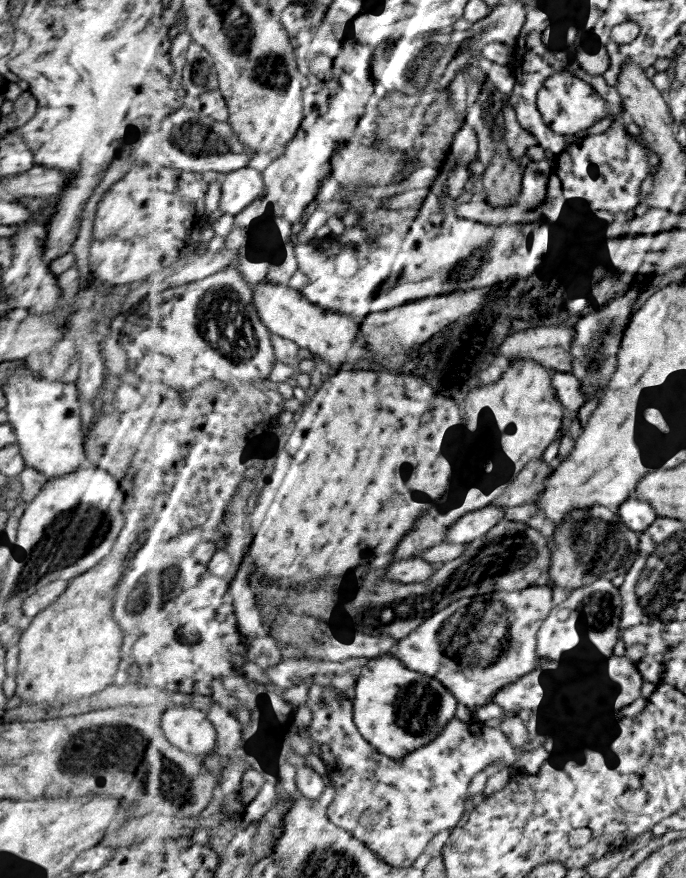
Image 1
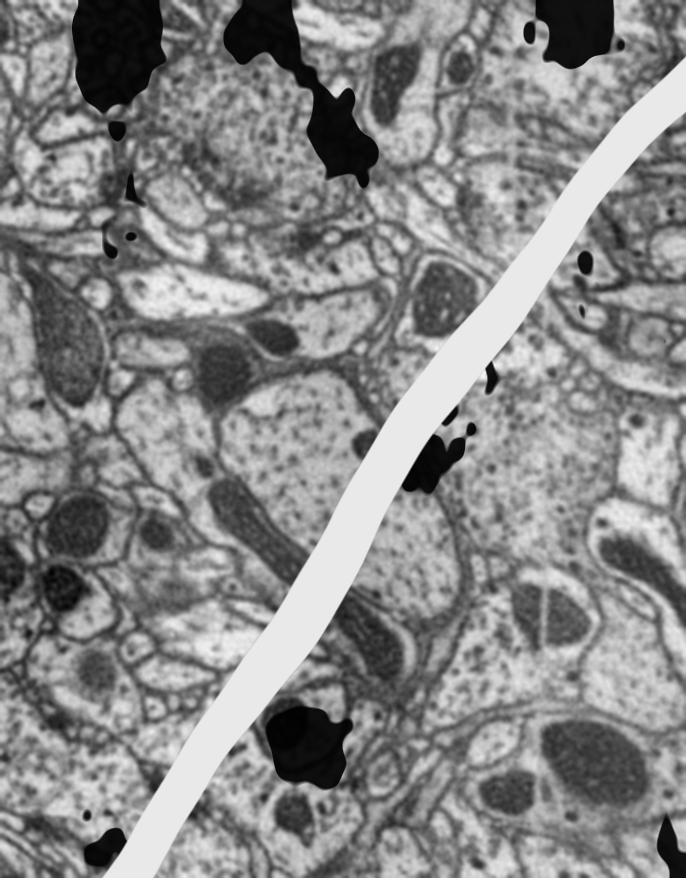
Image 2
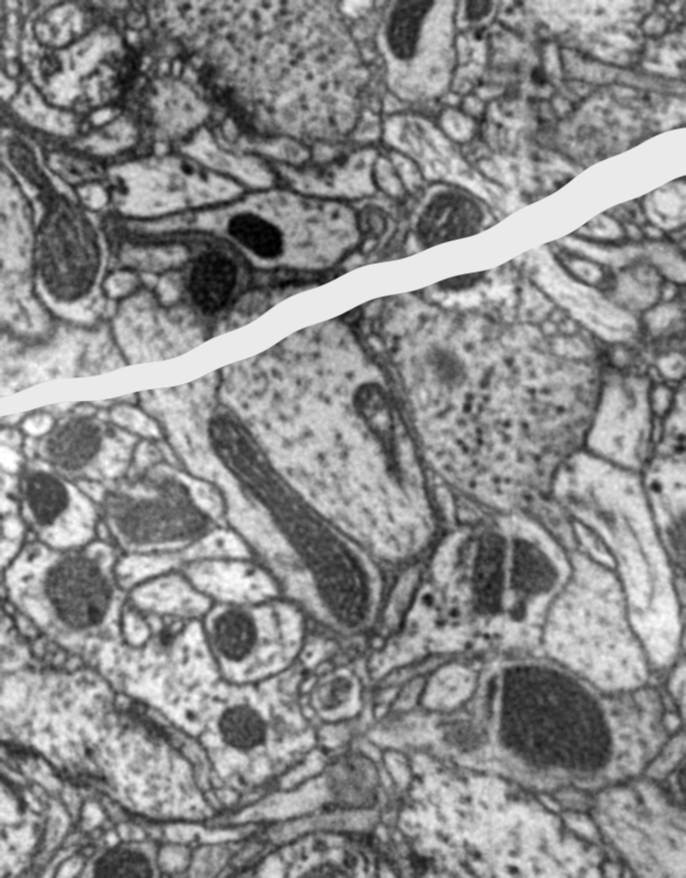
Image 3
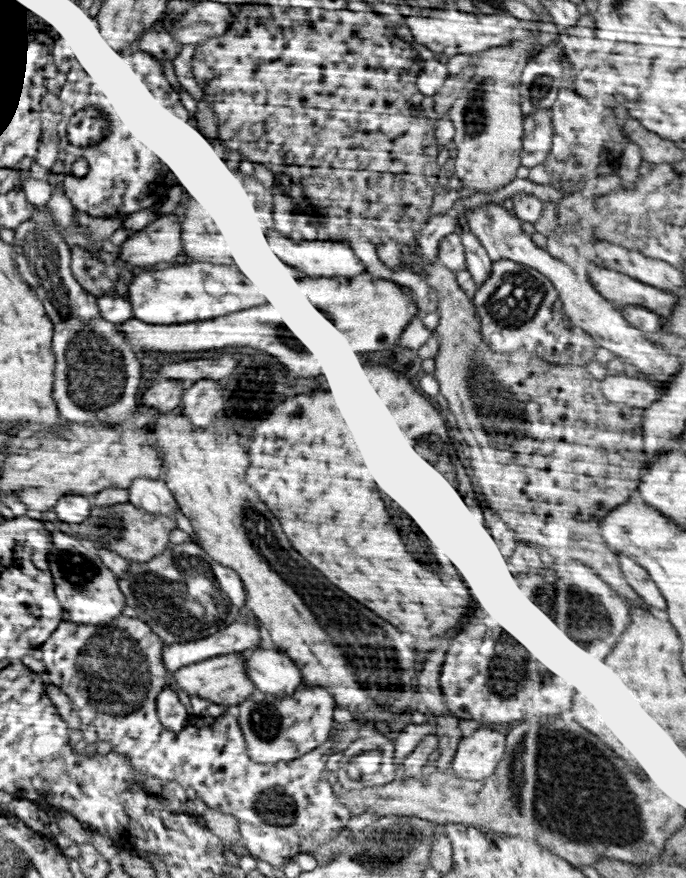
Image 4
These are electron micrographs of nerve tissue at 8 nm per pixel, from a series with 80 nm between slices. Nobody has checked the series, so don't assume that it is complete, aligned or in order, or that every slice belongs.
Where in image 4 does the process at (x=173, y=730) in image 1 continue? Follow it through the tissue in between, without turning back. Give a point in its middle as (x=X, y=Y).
(x=478, y=756)

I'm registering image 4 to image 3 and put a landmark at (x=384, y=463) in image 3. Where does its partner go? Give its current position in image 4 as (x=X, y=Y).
(x=407, y=537)

